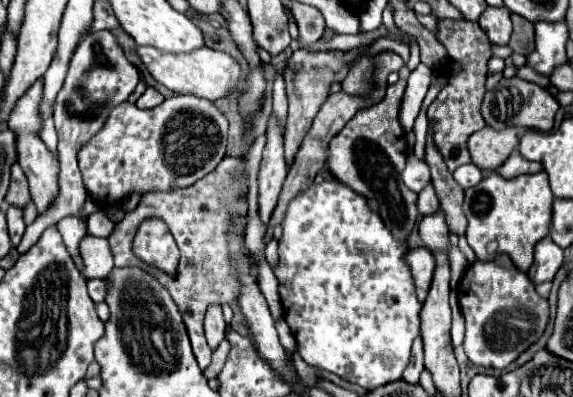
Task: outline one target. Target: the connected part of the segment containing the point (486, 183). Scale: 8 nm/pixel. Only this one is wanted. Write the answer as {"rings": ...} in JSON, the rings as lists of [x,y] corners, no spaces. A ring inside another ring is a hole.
{"rings":[[[546,171],[518,175],[516,179],[502,179],[498,173],[490,173],[482,179],[482,183],[466,189],[464,193],[468,245],[480,261],[490,261],[496,255],[506,253],[520,271],[528,271],[534,259],[534,245],[550,231],[552,203],[554,195],[548,187]]]}

